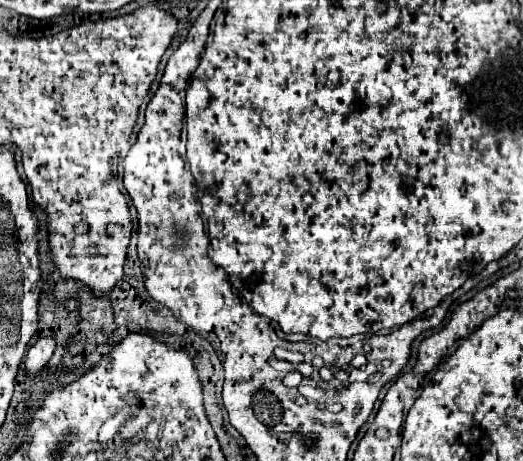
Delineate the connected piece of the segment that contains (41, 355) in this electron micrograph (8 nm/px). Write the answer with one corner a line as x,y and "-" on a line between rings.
45,336
39,338
27,352
25,356
25,366
27,366
27,374
37,374
41,372
41,368
49,362
49,358
53,356
55,350
55,338
53,336

